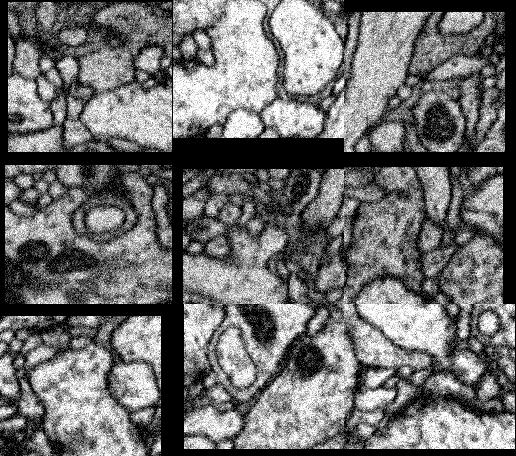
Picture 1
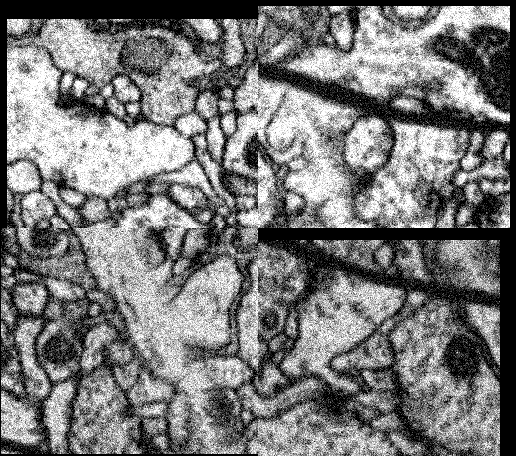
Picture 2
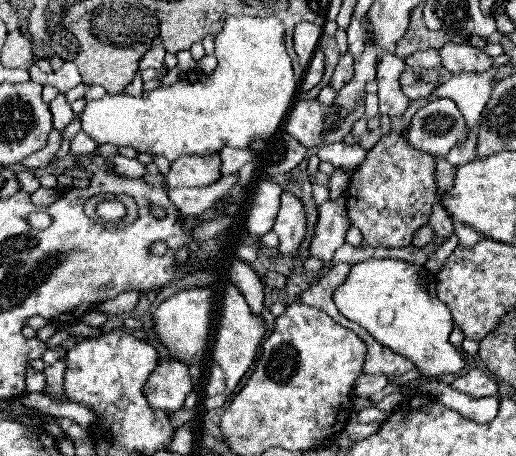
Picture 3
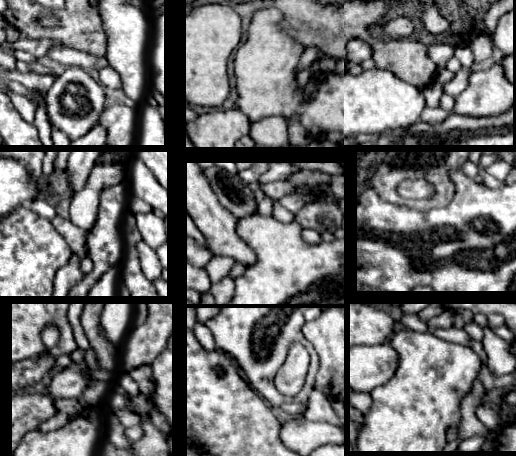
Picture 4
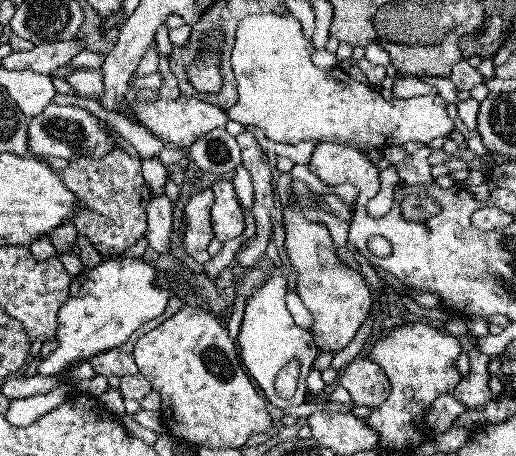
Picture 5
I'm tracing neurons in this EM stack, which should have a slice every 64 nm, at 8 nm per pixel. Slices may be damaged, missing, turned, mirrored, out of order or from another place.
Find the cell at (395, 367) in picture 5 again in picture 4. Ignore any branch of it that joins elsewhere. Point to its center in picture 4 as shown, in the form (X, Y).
(404, 431)

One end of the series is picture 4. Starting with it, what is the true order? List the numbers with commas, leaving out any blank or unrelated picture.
4, 1, 2, 3, 5

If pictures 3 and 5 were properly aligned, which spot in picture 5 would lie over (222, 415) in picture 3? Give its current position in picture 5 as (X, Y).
(277, 418)

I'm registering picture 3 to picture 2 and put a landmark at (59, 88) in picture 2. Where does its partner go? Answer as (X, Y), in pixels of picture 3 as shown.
(219, 58)

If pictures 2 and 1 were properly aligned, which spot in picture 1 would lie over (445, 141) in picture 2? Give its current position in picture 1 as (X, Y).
(58, 384)

